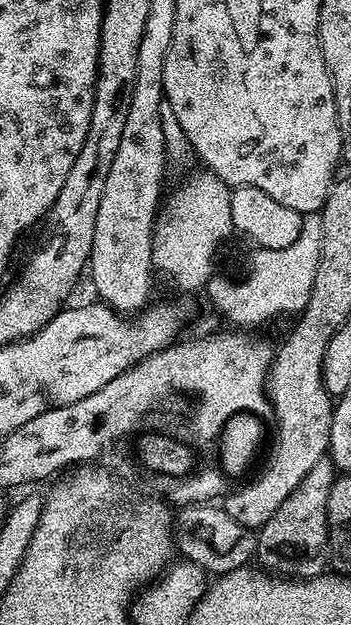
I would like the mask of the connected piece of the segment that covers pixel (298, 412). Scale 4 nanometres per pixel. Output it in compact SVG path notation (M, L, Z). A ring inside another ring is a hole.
M287 341L276 345L273 365L269 367L267 395L273 406L272 419L277 420L277 433L273 436L273 449L269 461L258 480L242 486L238 492L230 491L224 497L223 507L235 522L254 530L265 523L287 502L291 490L303 482L311 466L327 456L331 438L334 397L330 396L323 382L323 353L317 352L317 360L287 360Z

